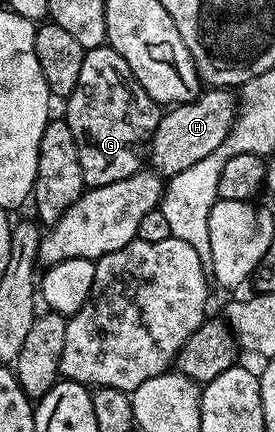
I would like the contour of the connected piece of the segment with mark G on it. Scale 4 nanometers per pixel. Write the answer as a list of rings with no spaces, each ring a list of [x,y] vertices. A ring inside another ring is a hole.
[[[108,45],[86,51],[79,81],[68,99],[64,100],[63,118],[75,136],[79,149],[79,165],[83,165],[86,188],[111,185],[131,177],[146,166],[149,140],[153,138],[163,111],[139,85],[131,65]]]

